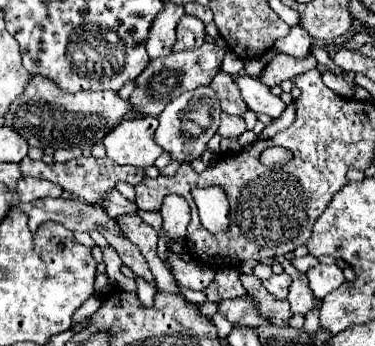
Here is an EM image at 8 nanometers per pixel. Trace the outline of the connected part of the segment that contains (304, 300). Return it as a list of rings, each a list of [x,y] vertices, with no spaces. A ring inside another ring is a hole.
[[[284,260],[282,266],[284,266],[284,272],[288,272],[292,276],[292,286],[290,286],[290,294],[288,294],[292,316],[296,316],[296,314],[306,316],[308,312],[316,310],[318,300],[310,290],[308,278],[304,274],[300,274],[298,270],[292,270],[292,264],[288,264],[288,260]]]

